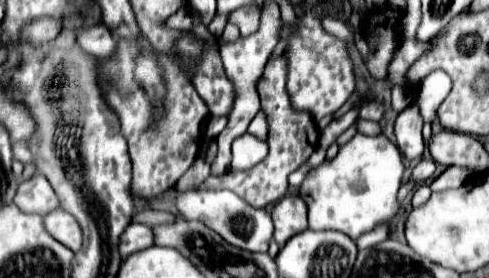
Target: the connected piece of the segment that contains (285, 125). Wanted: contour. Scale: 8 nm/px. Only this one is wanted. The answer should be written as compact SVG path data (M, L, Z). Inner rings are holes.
M277 57L273 61L267 63L265 67L265 75L259 79L257 83L257 91L261 97L261 109L267 115L267 123L269 123L269 155L257 163L253 169L245 169L245 171L229 171L221 177L207 177L199 189L229 189L233 193L237 193L245 203L253 205L253 207L265 207L271 203L277 203L277 199L281 199L287 193L287 177L299 169L309 155L315 151L315 147L319 145L319 131L313 119L309 119L309 113L303 111L293 111L289 107L289 95L285 91L285 59Z

